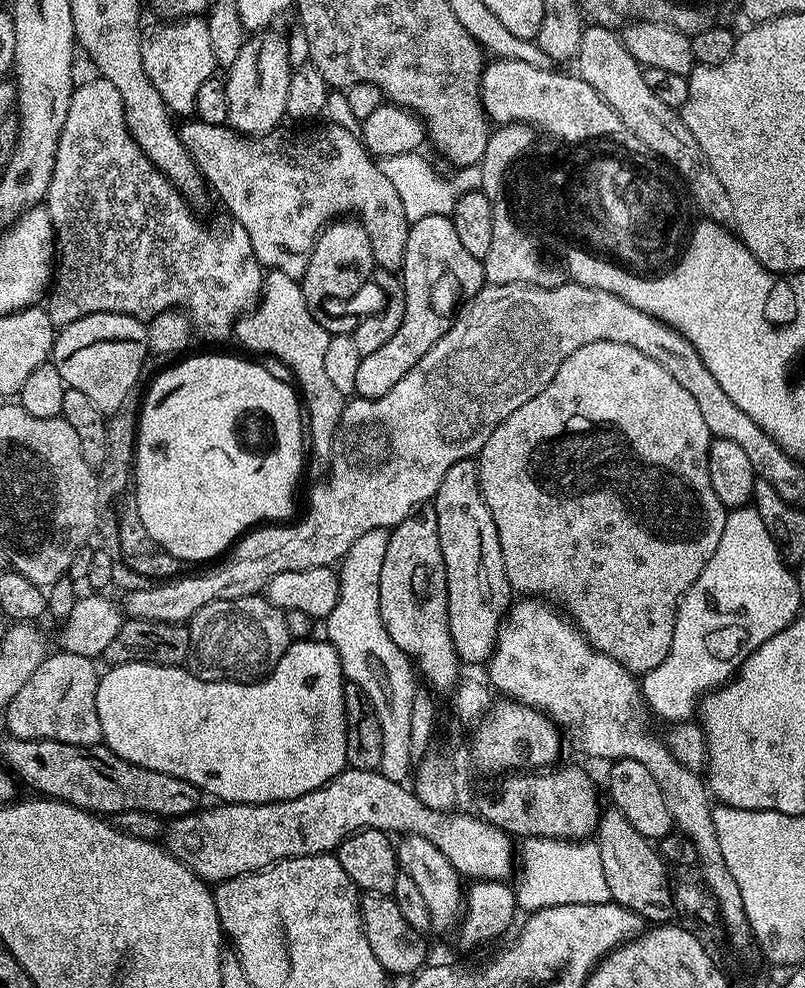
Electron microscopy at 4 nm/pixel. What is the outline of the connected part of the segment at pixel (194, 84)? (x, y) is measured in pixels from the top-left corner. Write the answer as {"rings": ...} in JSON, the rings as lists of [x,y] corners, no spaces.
{"rings":[[[190,16],[182,20],[156,22],[140,33],[142,66],[158,94],[162,94],[164,107],[180,118],[188,118],[196,111],[198,86],[213,79],[218,65],[210,42],[207,19]]]}

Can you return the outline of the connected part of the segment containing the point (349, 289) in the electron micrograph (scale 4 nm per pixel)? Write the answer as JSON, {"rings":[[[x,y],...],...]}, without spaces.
{"rings":[[[336,218],[325,226],[316,238],[316,244],[302,278],[302,287],[306,302],[314,310],[327,300],[348,300],[373,275],[372,268],[376,259],[370,246],[370,238],[364,225],[356,218]]]}

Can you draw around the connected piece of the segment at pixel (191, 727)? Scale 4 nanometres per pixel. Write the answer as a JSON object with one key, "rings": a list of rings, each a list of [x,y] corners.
{"rings":[[[327,639],[292,640],[286,654],[263,680],[203,680],[187,667],[117,664],[98,682],[98,722],[108,749],[126,762],[162,770],[190,782],[201,793],[229,804],[293,800],[328,784],[348,767],[344,671],[338,650]]]}

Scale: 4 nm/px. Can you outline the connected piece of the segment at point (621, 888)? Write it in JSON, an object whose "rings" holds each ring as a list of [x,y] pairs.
{"rings":[[[614,806],[600,813],[600,826],[594,833],[595,843],[600,846],[602,871],[606,873],[606,886],[612,895],[611,903],[621,904],[646,922],[653,925],[669,923],[678,912],[673,885],[668,885],[668,868],[665,857],[649,841],[645,840],[630,822]]]}

